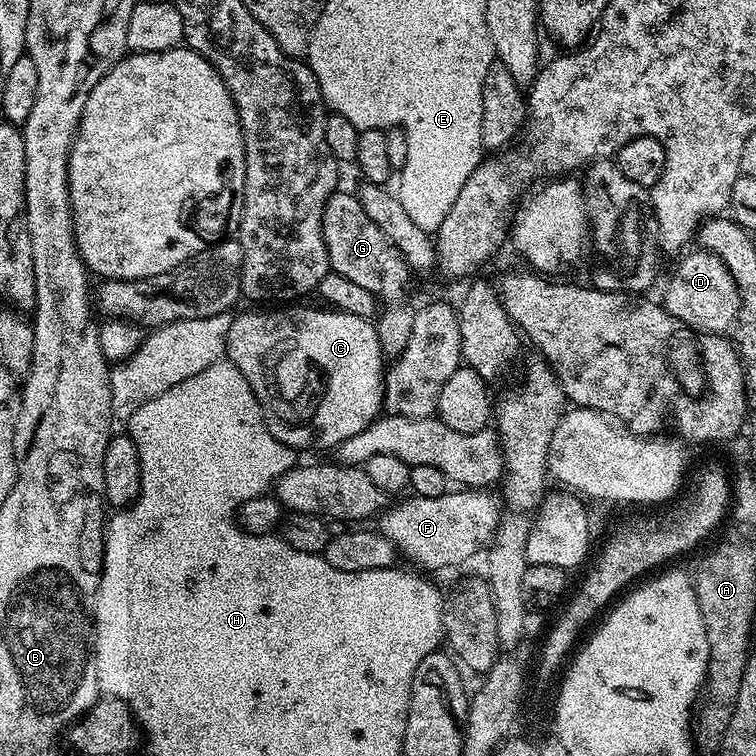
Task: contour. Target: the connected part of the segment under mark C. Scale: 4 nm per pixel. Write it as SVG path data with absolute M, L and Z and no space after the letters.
M276 306L273 307L276 308L273 312L237 311L232 317L226 356L231 363L238 366L238 370L242 370L246 382L250 382L252 393L256 395L256 400L259 402L262 411L264 411L266 426L270 430L270 434L274 434L274 438L278 438L280 445L285 444L294 450L300 450L300 448L332 448L332 450L336 450L339 449L342 442L346 442L346 438L354 438L354 434L366 430L366 426L370 426L373 420L381 415L384 406L386 357L384 351L380 349L376 325L371 319L355 316L354 314L346 314L339 310L319 312L316 308L296 307L300 306Z

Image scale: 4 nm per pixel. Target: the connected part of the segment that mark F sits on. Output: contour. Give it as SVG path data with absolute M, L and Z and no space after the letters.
M450 490L442 498L422 498L412 494L407 498L400 498L396 505L385 507L378 517L378 530L396 548L401 557L413 560L415 567L429 568L436 572L439 568L456 568L464 564L476 551L491 544L496 529L500 527L502 519L501 501L491 496L488 490Z

